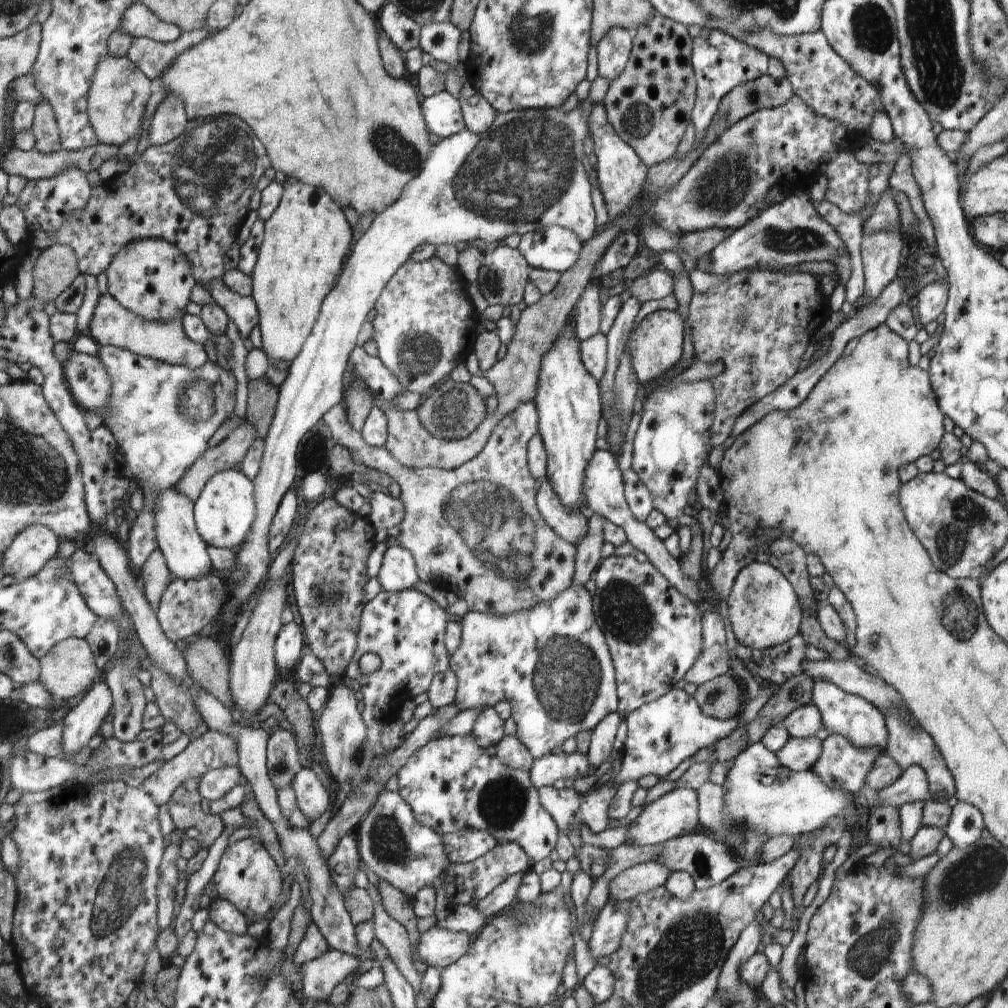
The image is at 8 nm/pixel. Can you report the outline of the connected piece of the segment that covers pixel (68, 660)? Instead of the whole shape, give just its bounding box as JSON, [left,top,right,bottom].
[38,637,96,701]

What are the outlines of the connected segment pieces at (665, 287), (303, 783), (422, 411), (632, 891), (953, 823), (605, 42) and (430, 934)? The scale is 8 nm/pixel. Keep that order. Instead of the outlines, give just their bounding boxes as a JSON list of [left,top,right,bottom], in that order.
[[625,267,673,303],[292,767,332,821],[415,379,486,440],[609,860,671,901],[944,802,985,848],[593,27,636,81],[412,926,475,970]]

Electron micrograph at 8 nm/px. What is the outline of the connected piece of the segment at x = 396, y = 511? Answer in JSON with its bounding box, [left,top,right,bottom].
[366,490,405,530]

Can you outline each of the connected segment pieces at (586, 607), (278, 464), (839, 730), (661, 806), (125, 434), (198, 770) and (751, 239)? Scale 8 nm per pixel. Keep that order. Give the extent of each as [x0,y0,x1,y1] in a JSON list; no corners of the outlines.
[[450,585,619,760],[217,102,596,638],[811,680,888,753],[623,787,700,847],[97,345,236,575],[141,730,238,806],[708,194,851,284]]

